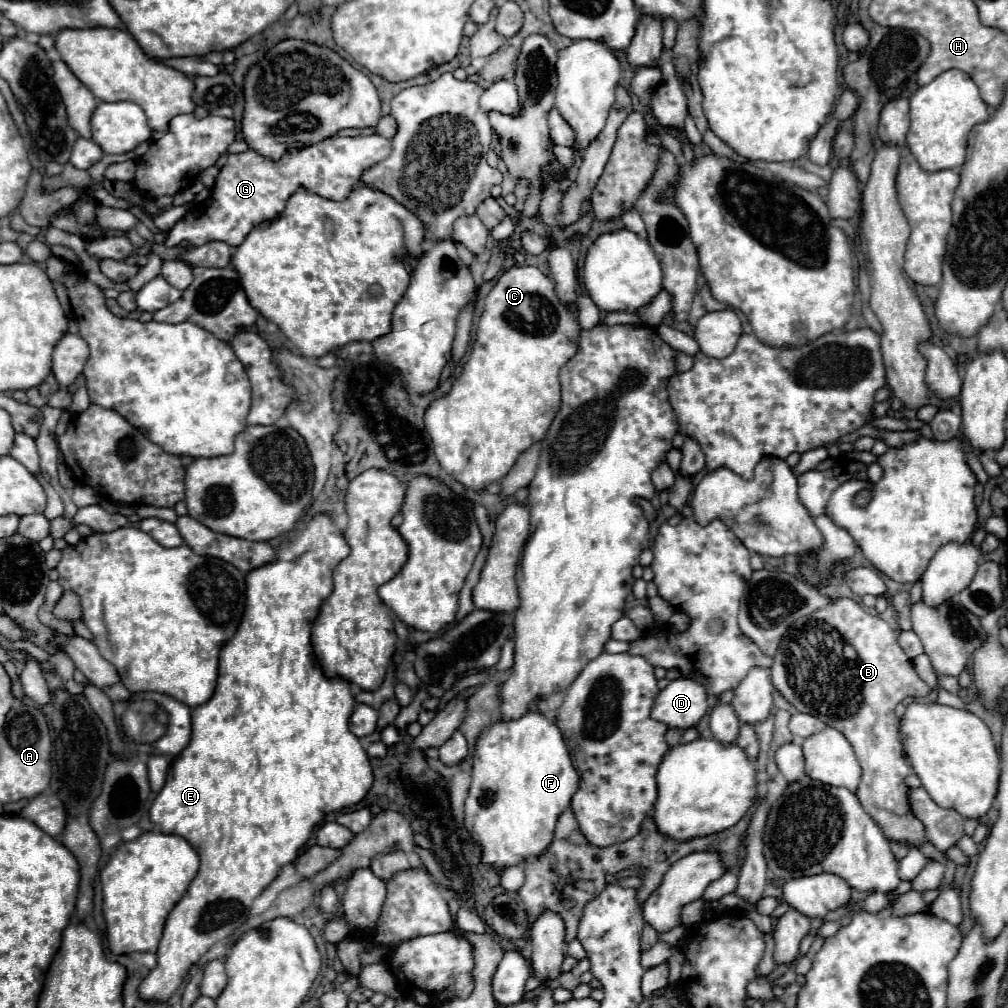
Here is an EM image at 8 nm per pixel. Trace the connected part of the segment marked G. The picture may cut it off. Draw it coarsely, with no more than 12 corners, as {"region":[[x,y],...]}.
{"region":[[332,135],[278,159],[232,153],[164,245],[238,247],[298,187],[344,201],[382,135]]}

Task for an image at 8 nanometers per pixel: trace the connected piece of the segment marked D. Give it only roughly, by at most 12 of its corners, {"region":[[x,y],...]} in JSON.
{"region":[[680,677],[660,691],[652,717],[694,727],[708,711],[706,687]]}

